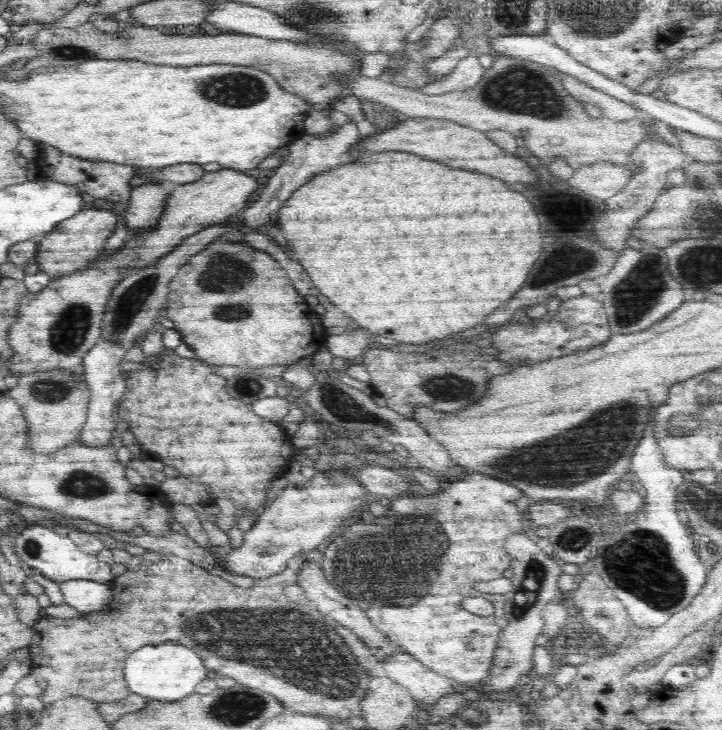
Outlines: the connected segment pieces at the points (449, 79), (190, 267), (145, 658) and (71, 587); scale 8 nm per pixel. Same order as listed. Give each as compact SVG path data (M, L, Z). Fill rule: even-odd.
M471 55L464 58L450 74L444 75L442 80L422 86L419 92L435 96L455 90L464 90L476 86L478 81L482 80L484 73L485 69L480 64L479 57Z
M219 234L207 247L204 247L204 250L191 256L190 260L179 268L176 276L170 282L167 302L164 307L166 308L166 319L174 321L173 328L177 329L180 333L183 343L187 344L196 352L196 358L198 358L198 360L208 362L210 365L240 366L253 369L262 366L272 366L272 364L290 365L293 362L314 355L325 346L325 342L327 341L327 335L320 316L316 316L316 314L308 308L308 304L302 300L302 296L294 290L294 286L292 286L292 282L290 282L290 278L288 278L288 274L286 274L286 270L278 264L278 261L274 260L270 254L263 250L252 248L239 240L229 240L227 236L223 237L223 235ZM228 306L238 306L238 308L242 308L242 314L236 316L236 318L220 318L220 310L222 310L222 308L228 308Z
M171 642L146 645L132 652L123 664L123 673L130 692L149 700L180 700L194 693L202 680L212 676L194 650Z
M75 579L60 583L59 586L63 602L73 606L80 613L102 611L112 600L112 590L108 584L99 584L97 581Z

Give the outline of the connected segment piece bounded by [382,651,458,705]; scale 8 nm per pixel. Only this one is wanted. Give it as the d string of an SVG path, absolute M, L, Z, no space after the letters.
M405 651L393 654L388 661L382 663L382 667L385 676L406 687L413 699L426 704L434 705L440 698L458 691L448 677L430 670Z

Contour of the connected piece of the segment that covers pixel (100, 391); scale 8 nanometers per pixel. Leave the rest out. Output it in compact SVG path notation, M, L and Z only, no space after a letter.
M101 339L84 355L85 374L83 379L87 382L90 395L86 422L78 440L86 442L88 446L103 447L113 445L113 442L110 442L110 436L112 436L112 432L116 428L116 422L112 419L112 412L116 411L117 403L122 398L122 394L126 392L126 381L122 378L120 368L120 361L125 354L126 350L121 344Z

